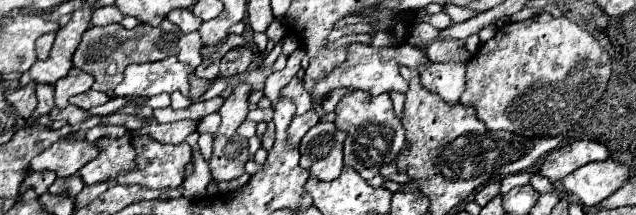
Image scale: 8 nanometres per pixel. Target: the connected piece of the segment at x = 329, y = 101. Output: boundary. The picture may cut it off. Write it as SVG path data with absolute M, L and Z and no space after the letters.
M340 88L340 90L330 92L330 94L324 98L324 110L326 110L326 112L334 112L334 110L336 110L336 106L338 106L338 102L340 102L348 92L350 92L348 88L346 88L346 90L344 90L344 88Z

